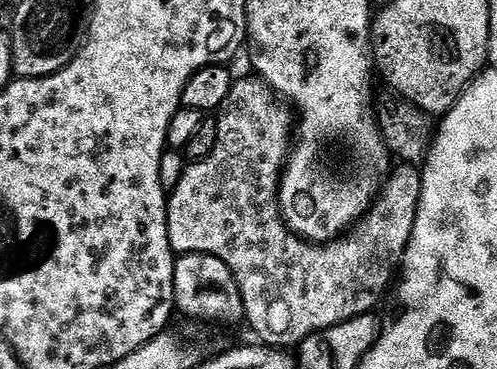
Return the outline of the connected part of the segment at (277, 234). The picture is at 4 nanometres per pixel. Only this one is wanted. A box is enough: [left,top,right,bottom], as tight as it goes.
[167,78,423,350]

